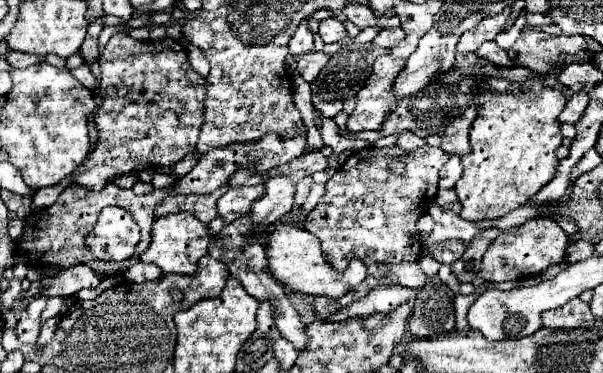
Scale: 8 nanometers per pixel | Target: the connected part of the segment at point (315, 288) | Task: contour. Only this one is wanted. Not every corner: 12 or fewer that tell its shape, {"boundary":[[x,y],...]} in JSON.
{"boundary":[[293,224],[267,234],[269,272],[293,292],[341,298],[365,280],[341,274],[319,238]]}

